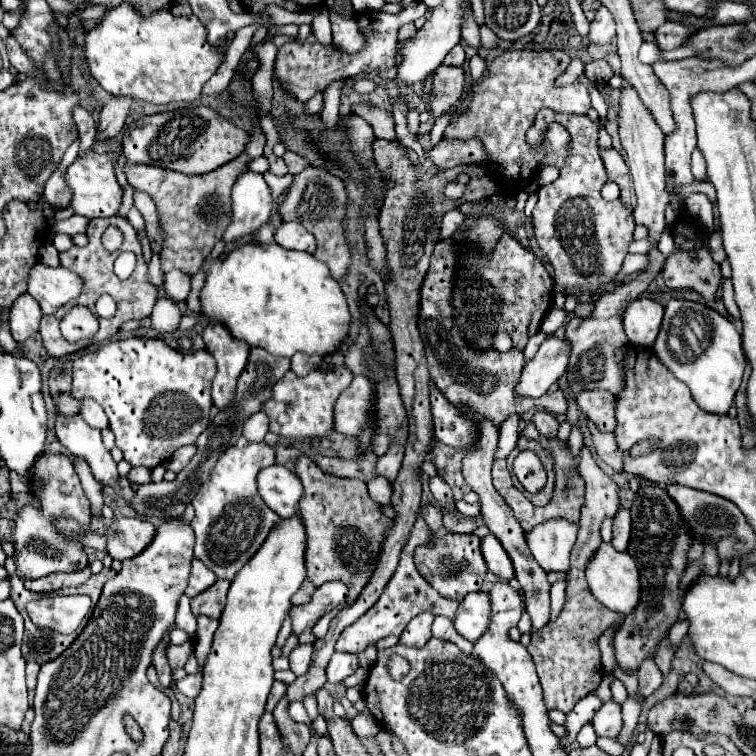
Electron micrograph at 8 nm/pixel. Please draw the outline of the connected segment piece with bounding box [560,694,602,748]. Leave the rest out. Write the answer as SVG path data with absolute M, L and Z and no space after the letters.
M590 694L590 696L586 696L586 698L582 698L582 700L572 708L572 712L570 712L570 714L568 714L568 718L566 718L568 738L566 738L566 740L560 740L562 748L568 748L568 746L576 740L578 730L580 730L586 722L590 722L590 720L592 720L592 716L598 712L598 708L600 708L600 706L602 706L600 698L598 698L596 694Z

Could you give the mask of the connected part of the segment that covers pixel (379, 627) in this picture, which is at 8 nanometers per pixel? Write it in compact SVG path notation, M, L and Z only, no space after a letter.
M422 516L416 518L416 524L412 528L412 534L402 550L402 556L400 556L400 564L392 576L392 580L386 584L380 600L366 612L362 614L354 624L350 624L348 628L344 628L344 632L340 634L338 642L336 642L336 652L348 652L348 654L360 654L364 652L368 646L376 644L378 640L386 638L386 636L400 636L404 632L404 628L408 626L408 622L418 616L420 612L432 612L432 614L442 614L446 618L454 618L454 612L458 608L458 602L454 600L448 600L444 596L440 596L422 576L420 572L416 570L414 562L412 562L412 556L414 556L414 550L418 546L426 546L430 544L432 540L432 530L426 526L426 522L422 520Z

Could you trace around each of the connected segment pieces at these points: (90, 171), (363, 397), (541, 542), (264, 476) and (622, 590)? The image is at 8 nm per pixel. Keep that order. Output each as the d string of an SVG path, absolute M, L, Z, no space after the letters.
M92 148L80 154L64 172L64 180L68 188L72 190L72 200L70 208L86 218L104 218L104 216L114 216L120 198L122 198L122 188L116 182L116 174L112 172L112 158L106 154L98 154Z
M354 376L352 384L340 394L334 408L334 430L346 436L358 436L372 408L372 390L366 376Z
M564 518L546 520L532 532L526 532L526 544L546 572L566 572L570 568L570 553L576 542L578 528L578 522Z
M272 464L258 472L256 482L262 500L280 518L288 518L298 510L298 500L302 496L302 482L294 472L290 472L280 464Z
M602 542L600 548L594 552L594 556L588 560L586 566L586 580L596 596L606 608L622 614L630 614L640 598L640 582L638 582L638 568L634 558L628 552L618 552L612 544Z

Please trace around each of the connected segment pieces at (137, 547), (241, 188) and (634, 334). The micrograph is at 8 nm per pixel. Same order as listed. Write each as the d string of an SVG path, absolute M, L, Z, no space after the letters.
M118 518L108 530L108 554L116 560L126 560L140 554L154 536L154 526L142 518Z
M242 172L232 188L232 220L224 232L224 242L234 242L248 232L256 232L270 216L272 190L260 172Z
M636 298L624 312L624 330L632 346L652 346L662 322L664 308L650 298Z

